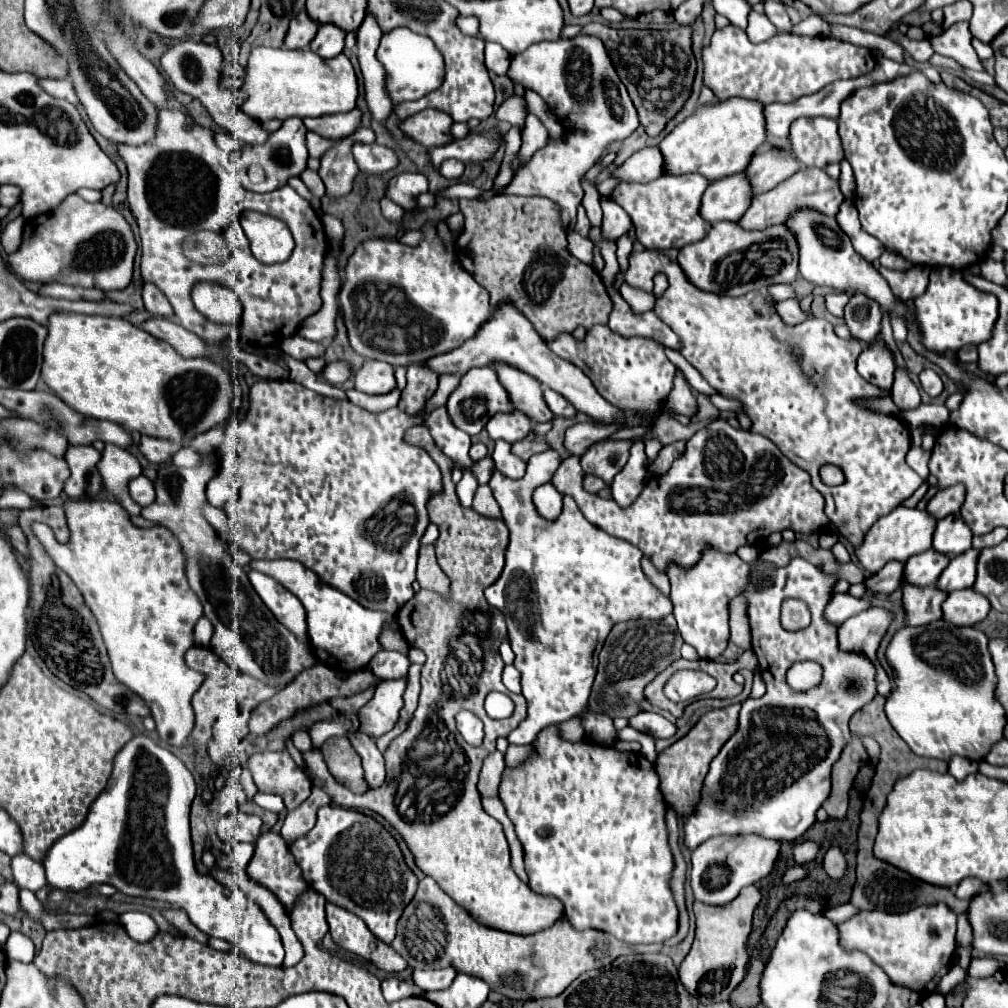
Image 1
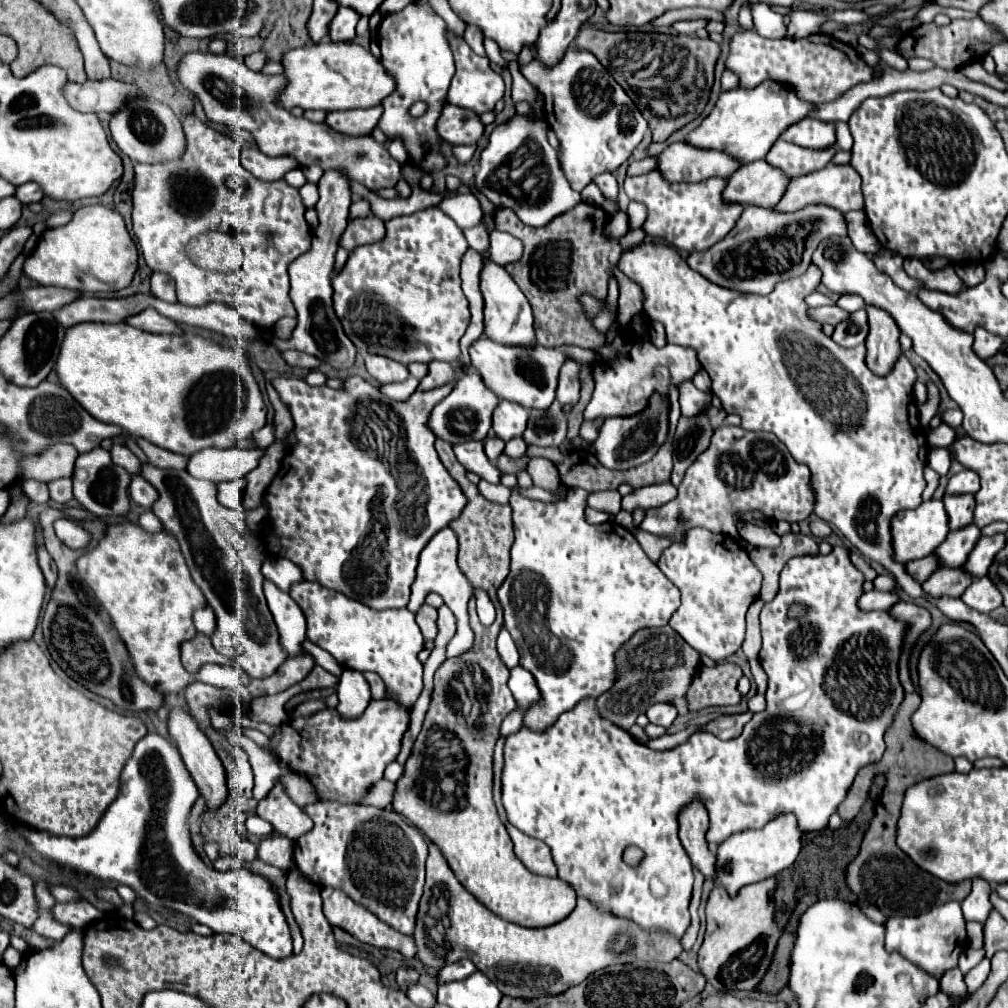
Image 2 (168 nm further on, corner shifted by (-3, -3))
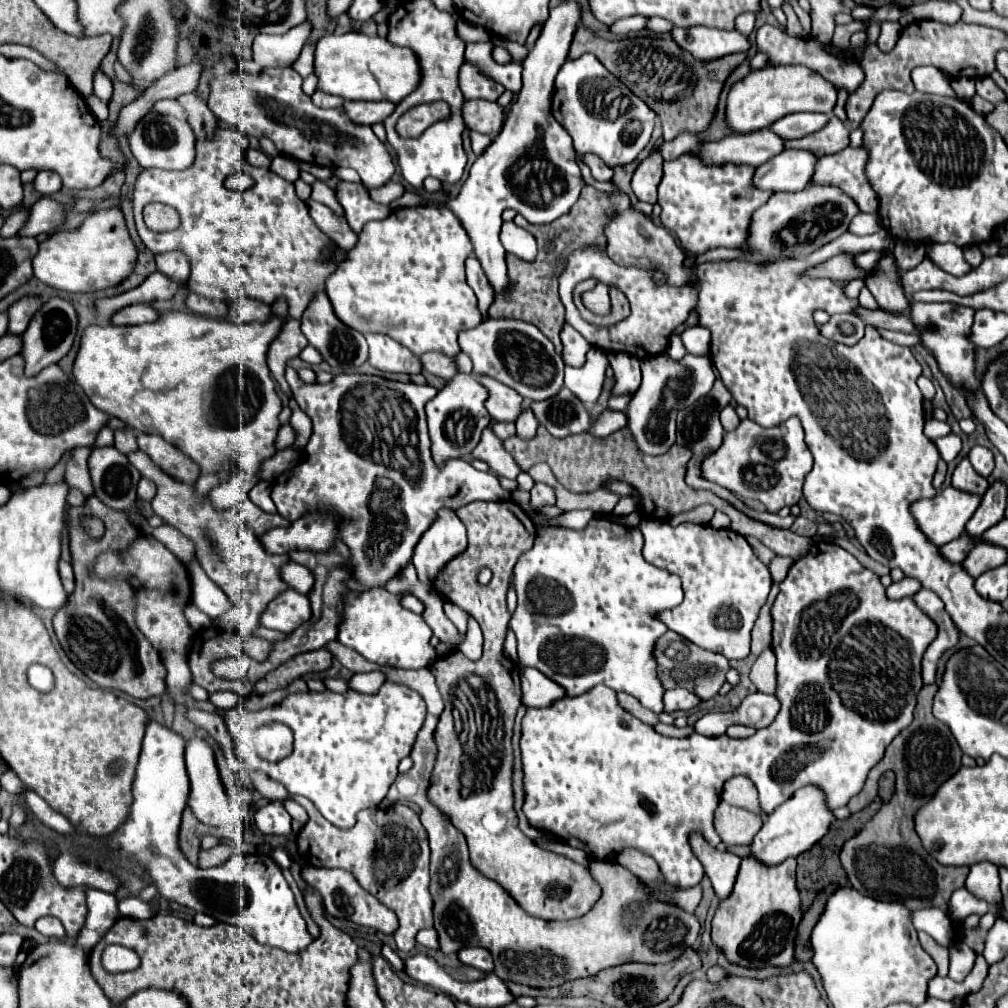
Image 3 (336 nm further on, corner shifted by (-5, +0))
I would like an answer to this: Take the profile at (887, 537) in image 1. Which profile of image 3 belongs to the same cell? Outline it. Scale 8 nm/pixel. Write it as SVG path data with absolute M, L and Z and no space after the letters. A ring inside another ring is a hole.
M948 486L930 500L914 502L910 510L918 520L922 532L936 546L944 546L964 532L966 522L980 506L980 498L982 496L978 494L962 492L954 486Z

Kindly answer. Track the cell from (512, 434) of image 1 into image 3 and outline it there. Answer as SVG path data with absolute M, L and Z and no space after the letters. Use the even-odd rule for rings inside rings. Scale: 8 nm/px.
M478 376L478 380L488 390L486 410L490 412L490 416L498 422L516 422L518 414L522 412L522 396L518 396L516 390L502 386L502 382L494 382L494 378Z

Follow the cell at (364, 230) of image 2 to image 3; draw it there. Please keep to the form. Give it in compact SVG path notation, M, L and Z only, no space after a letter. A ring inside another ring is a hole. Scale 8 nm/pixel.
M338 182L336 186L336 198L340 206L344 208L344 214L348 218L348 224L358 234L362 226L370 220L382 220L390 216L390 206L382 206L374 202L368 194L368 188L364 184L356 182Z

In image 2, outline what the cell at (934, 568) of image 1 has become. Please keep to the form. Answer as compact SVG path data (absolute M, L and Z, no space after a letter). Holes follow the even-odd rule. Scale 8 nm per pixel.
M968 525L960 531L950 531L944 543L938 545L934 551L934 555L940 557L940 567L948 565L948 569L952 569L964 565L978 537L980 537L980 529L976 525Z

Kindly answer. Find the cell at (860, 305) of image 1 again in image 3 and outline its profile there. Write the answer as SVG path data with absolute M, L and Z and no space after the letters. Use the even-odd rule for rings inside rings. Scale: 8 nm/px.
M832 314L830 320L820 326L820 334L840 344L856 344L864 336L864 322L850 314Z

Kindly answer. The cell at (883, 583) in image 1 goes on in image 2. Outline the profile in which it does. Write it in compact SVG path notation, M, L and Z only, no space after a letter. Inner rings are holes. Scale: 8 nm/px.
M928 555L928 557L916 559L916 561L908 561L908 563L906 563L906 569L908 569L908 575L916 577L916 581L926 581L926 579L930 577L930 573L938 569L936 557Z

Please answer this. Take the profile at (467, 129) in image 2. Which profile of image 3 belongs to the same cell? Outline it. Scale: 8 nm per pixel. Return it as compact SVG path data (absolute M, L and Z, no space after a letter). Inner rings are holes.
M468 100L464 104L464 122L470 130L498 136L504 124L504 108L492 100Z

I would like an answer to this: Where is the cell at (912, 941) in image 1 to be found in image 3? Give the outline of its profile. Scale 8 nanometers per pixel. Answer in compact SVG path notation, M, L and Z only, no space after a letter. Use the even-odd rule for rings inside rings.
M958 888L948 904L948 914L954 926L960 926L968 914L986 914L988 910L990 910L988 902L974 898L974 894L970 894L966 888Z

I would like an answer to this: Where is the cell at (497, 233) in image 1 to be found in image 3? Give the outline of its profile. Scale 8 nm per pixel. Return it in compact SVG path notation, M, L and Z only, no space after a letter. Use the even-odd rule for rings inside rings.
M584 186L582 194L578 198L578 202L572 206L572 210L568 214L564 214L562 218L538 226L538 224L530 224L526 222L526 218L522 218L520 214L514 218L514 222L520 228L526 228L536 240L538 240L538 256L534 262L526 262L520 258L514 258L508 254L506 264L508 264L508 278L510 278L510 290L496 294L488 316L492 318L522 318L526 322L532 322L534 326L538 326L556 346L558 354L562 352L562 342L560 342L560 330L564 326L564 306L558 298L558 276L566 264L566 256L572 250L582 248L584 244L606 244L606 238L602 234L606 220L610 216L606 216L606 210L610 208L618 208L624 210L630 206L630 196L622 190L616 190L612 194L608 192L598 192L594 186Z

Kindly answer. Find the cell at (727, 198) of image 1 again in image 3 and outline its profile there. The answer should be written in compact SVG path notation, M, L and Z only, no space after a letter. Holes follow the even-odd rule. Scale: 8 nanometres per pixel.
M784 150L770 162L756 168L754 184L760 190L796 192L804 190L814 174L818 156L808 150Z

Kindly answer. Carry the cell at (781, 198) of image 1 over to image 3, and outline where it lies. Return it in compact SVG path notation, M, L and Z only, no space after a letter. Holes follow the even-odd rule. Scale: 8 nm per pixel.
M846 148L838 154L822 156L816 164L812 184L832 184L856 200L862 212L878 214L878 198L866 178L866 148Z

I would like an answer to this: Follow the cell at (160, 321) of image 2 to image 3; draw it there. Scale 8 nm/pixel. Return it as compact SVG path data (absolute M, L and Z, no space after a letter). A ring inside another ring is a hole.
M134 304L118 310L118 314L112 314L110 324L118 326L132 326L132 324L146 324L154 322L158 318L158 312L148 304Z

